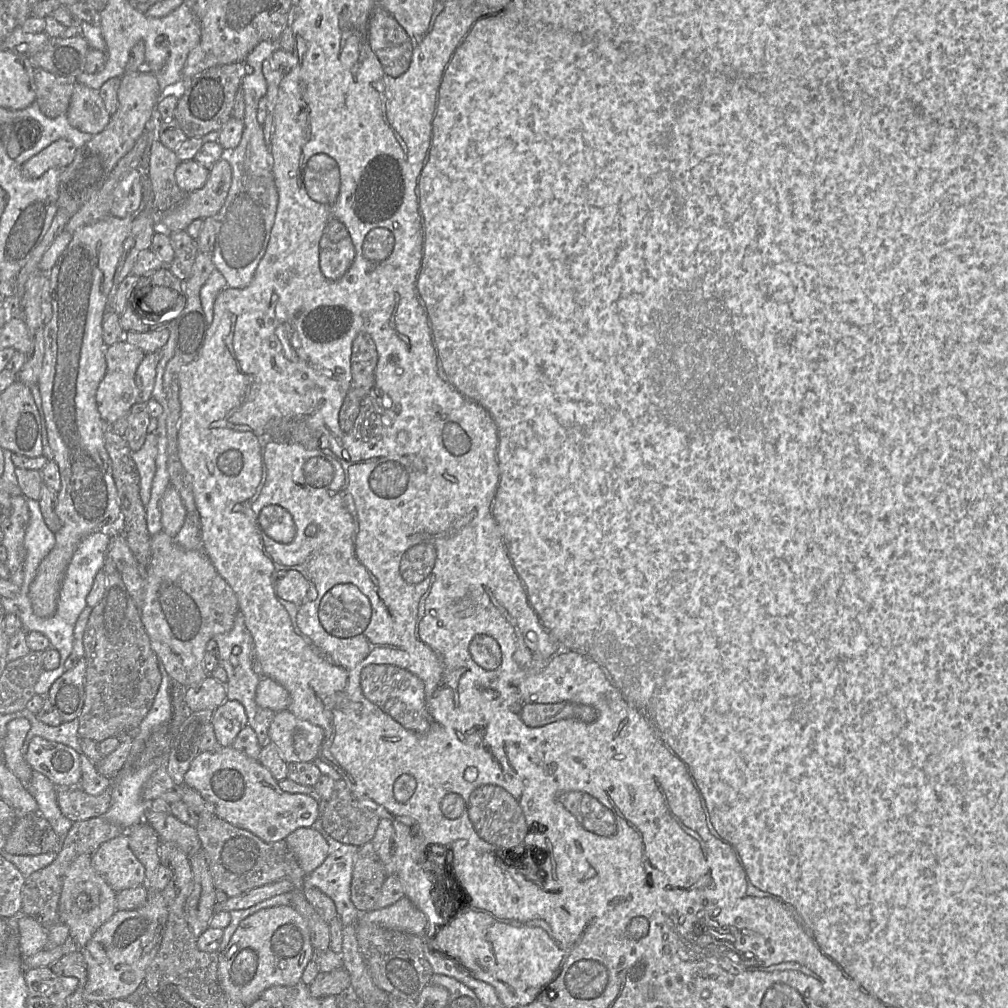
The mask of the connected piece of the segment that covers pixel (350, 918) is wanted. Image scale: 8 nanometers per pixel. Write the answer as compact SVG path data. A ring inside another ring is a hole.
M319 801L318 818L313 827L326 839L329 845L329 853L327 858L318 868L316 868L311 874L305 876L304 888L317 888L326 894L334 902L337 915L342 924L344 926L355 925L360 917L361 912L356 909L351 901L350 888L354 861L359 847L342 844L334 840L325 832L322 826L322 816L324 814L325 802L327 801Z

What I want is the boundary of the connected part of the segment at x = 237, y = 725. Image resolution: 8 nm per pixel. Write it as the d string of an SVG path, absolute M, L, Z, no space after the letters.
M226 700L213 711L211 725L221 747L232 746L238 733L247 725L243 705L235 700Z

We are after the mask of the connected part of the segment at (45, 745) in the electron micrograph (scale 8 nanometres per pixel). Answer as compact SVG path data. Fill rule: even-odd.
M35 736L29 743L25 760L57 788L72 788L80 784L80 755L65 744Z

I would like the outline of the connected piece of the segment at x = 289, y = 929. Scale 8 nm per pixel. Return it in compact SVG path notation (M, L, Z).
M290 905L262 909L242 920L225 950L220 951L218 980L223 991L245 1007L272 986L293 986L315 958L305 919Z

